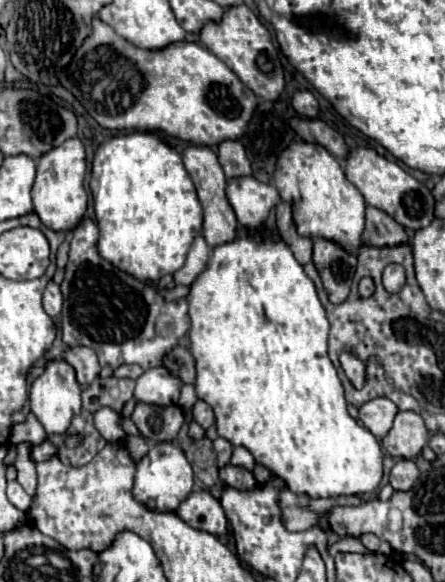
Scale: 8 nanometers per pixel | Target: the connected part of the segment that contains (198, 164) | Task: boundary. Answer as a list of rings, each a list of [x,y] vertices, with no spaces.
[[[186,146],[184,152],[182,152],[182,160],[184,160],[188,176],[192,178],[194,186],[196,186],[198,200],[200,200],[202,210],[204,210],[202,234],[204,234],[208,246],[214,248],[218,244],[226,244],[226,242],[234,240],[236,228],[238,228],[238,220],[234,216],[232,206],[226,200],[226,176],[222,172],[222,166],[218,162],[216,152],[212,148],[208,148],[208,146]]]

